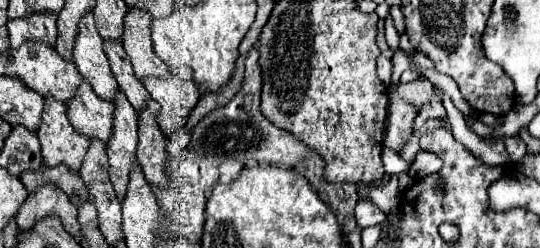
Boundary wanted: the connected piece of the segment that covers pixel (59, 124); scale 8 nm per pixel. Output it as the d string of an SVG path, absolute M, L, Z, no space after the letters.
M45 100L43 122L37 130L41 142L41 156L45 166L65 164L71 172L79 172L89 148L89 138L77 134L67 120L65 104Z

